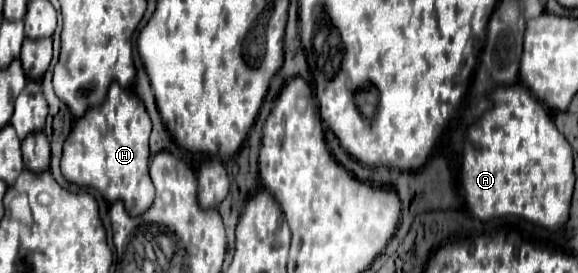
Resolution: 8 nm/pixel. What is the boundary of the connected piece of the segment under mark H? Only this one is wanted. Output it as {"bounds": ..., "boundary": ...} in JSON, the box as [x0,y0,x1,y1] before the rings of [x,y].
{"bounds":[62,85,156,217],"boundary":[[[112,85],[108,101],[100,109],[92,109],[84,121],[76,121],[72,133],[64,141],[62,175],[78,187],[94,187],[108,201],[122,201],[130,217],[140,217],[150,209],[156,195],[148,177],[150,163],[150,117],[144,103],[130,91]]]}

